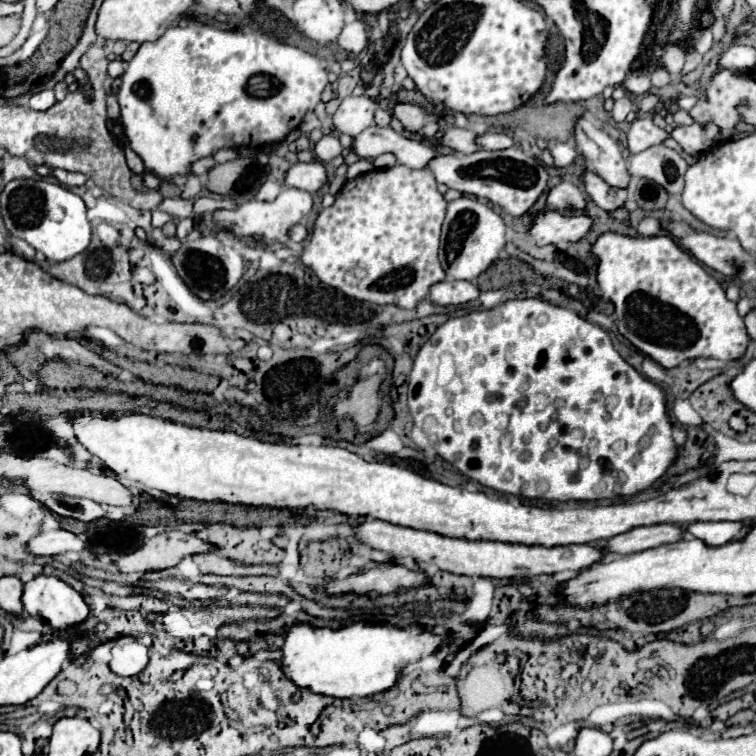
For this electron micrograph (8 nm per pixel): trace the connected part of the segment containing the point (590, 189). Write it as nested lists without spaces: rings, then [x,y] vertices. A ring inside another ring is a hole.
[[[586,172],[584,174],[584,184],[586,184],[586,192],[588,196],[606,212],[614,212],[616,208],[624,206],[626,198],[628,198],[628,190],[626,188],[616,188],[606,184],[598,174],[594,172]]]

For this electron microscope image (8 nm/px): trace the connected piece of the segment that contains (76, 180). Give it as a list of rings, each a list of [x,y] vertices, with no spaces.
[[[56,168],[56,170],[52,170],[52,174],[54,174],[54,178],[60,182],[60,184],[64,184],[64,186],[82,186],[82,184],[86,184],[86,176],[84,174],[80,174],[80,172],[68,172],[68,170],[60,170],[60,168]]]

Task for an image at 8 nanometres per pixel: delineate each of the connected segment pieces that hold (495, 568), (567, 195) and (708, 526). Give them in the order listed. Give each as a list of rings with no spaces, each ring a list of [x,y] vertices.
[[[364,520],[362,524],[354,524],[354,538],[362,544],[368,544],[374,550],[388,552],[394,558],[414,558],[422,562],[430,562],[440,570],[462,574],[462,576],[484,576],[484,578],[532,578],[538,574],[554,574],[564,570],[584,570],[604,558],[604,552],[594,544],[572,544],[572,546],[524,546],[524,544],[504,544],[490,540],[464,540],[464,538],[448,538],[434,532],[414,530],[396,526],[382,520]]]
[[[560,180],[554,188],[546,194],[548,206],[560,208],[560,210],[584,210],[586,208],[586,196],[570,182]]]
[[[694,522],[684,526],[684,534],[702,540],[706,546],[724,546],[732,540],[742,540],[752,526],[746,522]]]

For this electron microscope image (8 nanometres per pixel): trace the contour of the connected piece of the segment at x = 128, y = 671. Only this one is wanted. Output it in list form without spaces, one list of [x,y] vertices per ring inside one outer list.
[[[136,640],[122,642],[112,648],[110,668],[118,676],[136,676],[148,666],[148,648]]]

